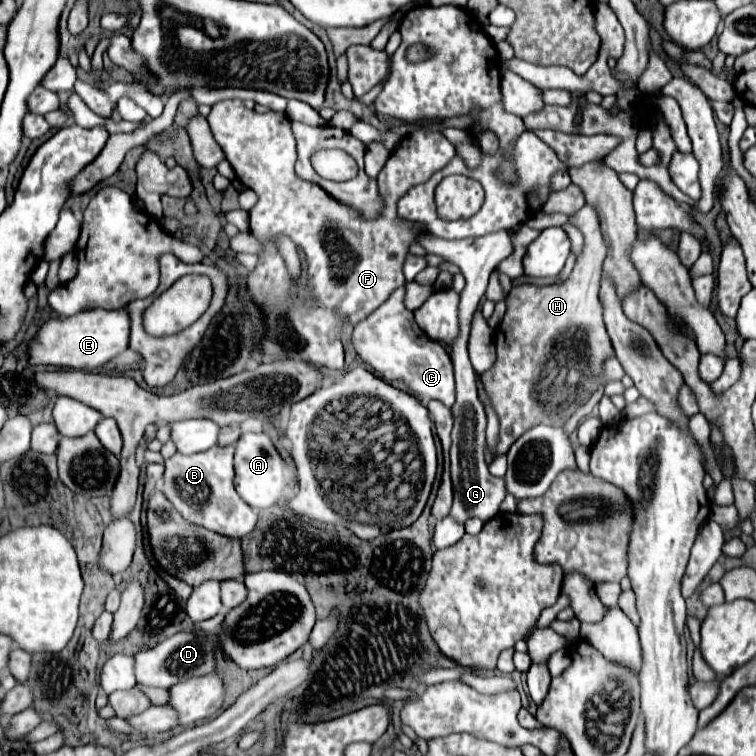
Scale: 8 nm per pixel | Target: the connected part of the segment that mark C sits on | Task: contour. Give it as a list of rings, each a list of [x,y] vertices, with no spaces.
[[[405,289],[393,291],[381,307],[365,317],[353,329],[353,347],[357,357],[367,363],[383,381],[395,385],[417,399],[437,399],[447,407],[455,403],[455,381],[449,353],[435,341],[431,341],[415,323],[413,313],[403,305]]]

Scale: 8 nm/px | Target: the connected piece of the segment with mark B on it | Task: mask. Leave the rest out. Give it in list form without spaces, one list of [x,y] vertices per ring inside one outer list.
[[[211,447],[209,451],[195,453],[195,455],[183,455],[175,453],[165,461],[165,495],[175,505],[175,509],[185,515],[191,523],[199,523],[201,527],[207,527],[209,531],[229,535],[229,537],[245,537],[249,535],[257,525],[257,511],[247,505],[235,491],[233,479],[233,455],[235,447]]]

